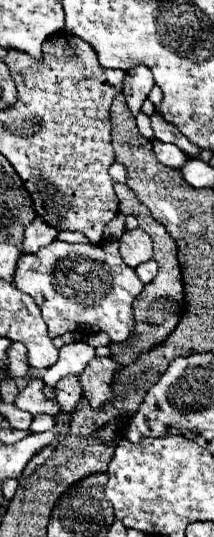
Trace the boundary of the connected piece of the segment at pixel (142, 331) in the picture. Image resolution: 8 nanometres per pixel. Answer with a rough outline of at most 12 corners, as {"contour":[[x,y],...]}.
{"contour":[[126,184],[118,210],[154,242],[156,278],[132,304],[134,332],[110,344],[122,366],[158,346],[182,316],[184,286],[172,236]]}

